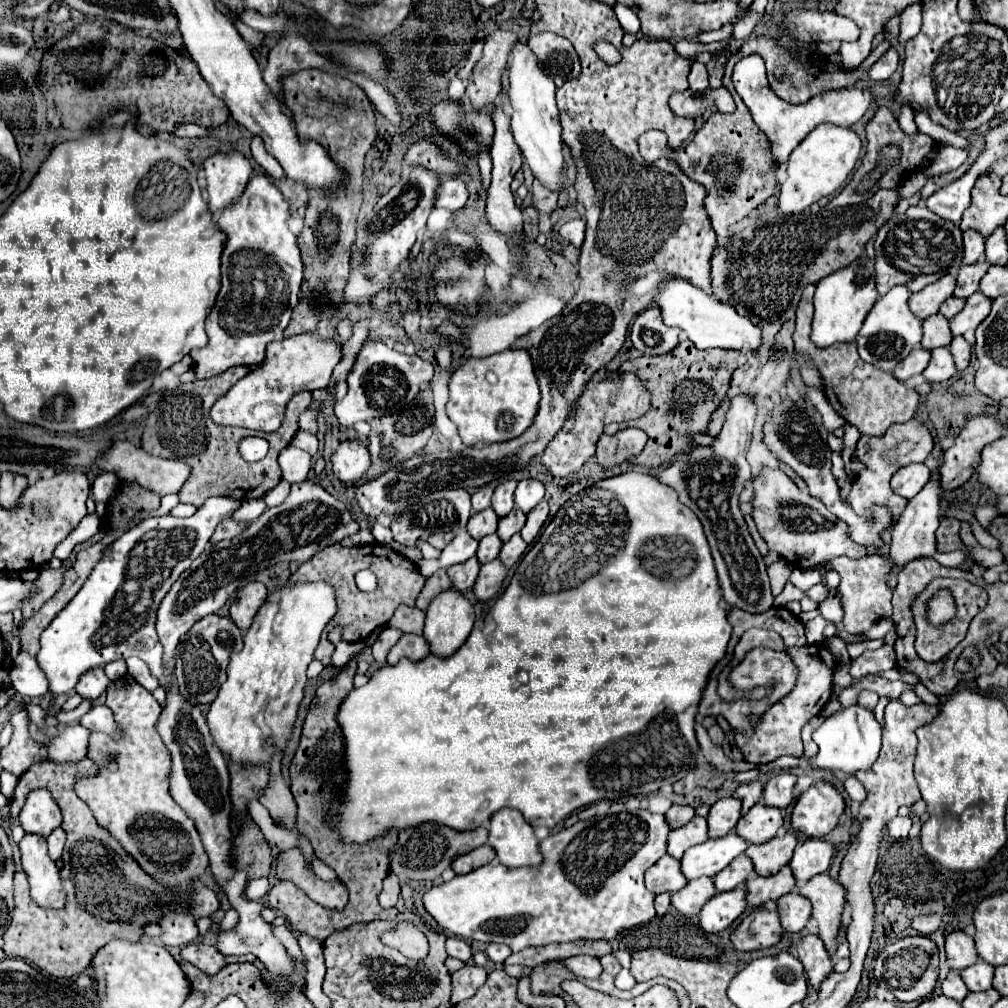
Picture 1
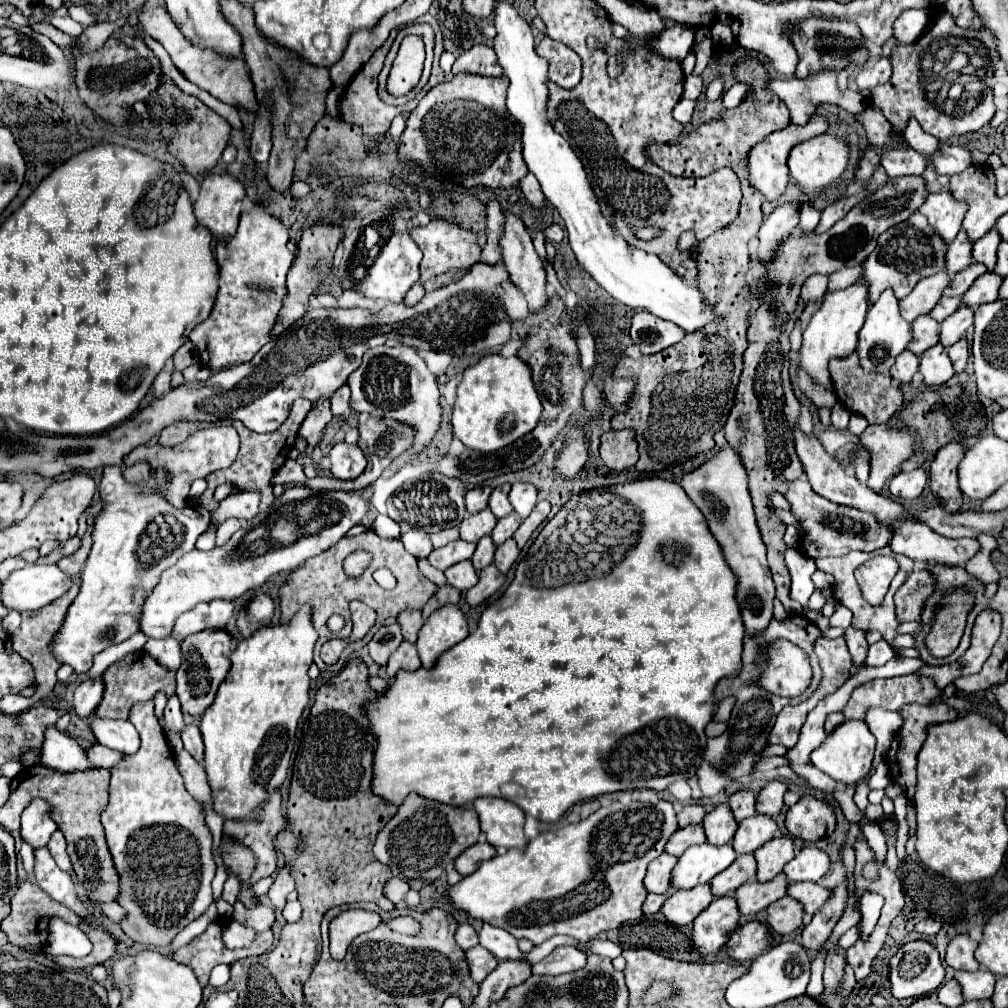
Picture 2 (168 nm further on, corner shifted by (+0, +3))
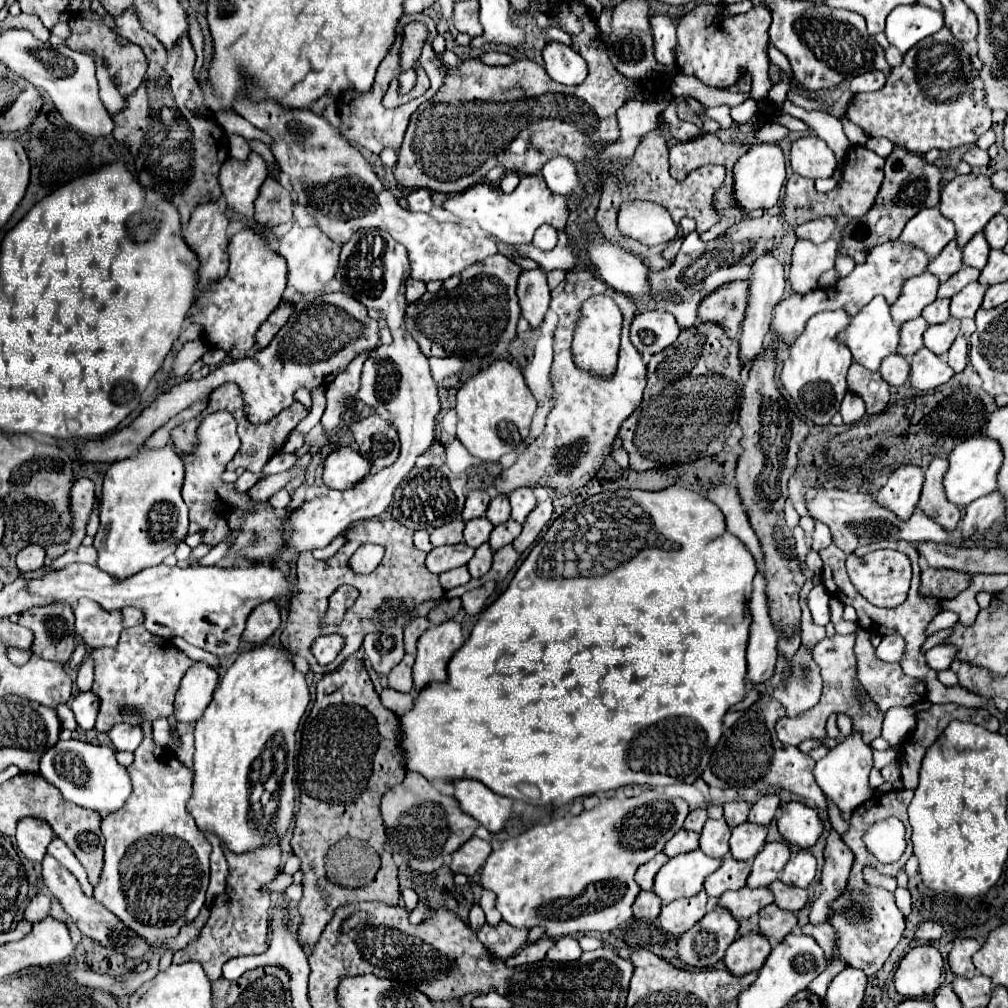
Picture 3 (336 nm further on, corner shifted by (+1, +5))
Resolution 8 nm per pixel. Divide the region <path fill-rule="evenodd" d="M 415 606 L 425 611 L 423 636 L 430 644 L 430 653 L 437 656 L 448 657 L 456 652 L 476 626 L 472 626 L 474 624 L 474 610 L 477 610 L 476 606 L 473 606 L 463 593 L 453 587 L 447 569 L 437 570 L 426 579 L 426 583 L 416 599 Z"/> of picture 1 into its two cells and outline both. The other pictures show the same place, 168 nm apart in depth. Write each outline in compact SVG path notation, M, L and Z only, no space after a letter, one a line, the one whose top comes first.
M447 569L437 570L426 579L426 583L424 583L423 589L416 599L415 606L422 611L426 611L431 600L433 600L437 594L440 594L440 592L450 587L453 587L453 585L448 577Z
M455 587L437 594L425 611L423 636L430 644L430 653L448 657L462 647L476 626L472 626L474 610L476 606Z

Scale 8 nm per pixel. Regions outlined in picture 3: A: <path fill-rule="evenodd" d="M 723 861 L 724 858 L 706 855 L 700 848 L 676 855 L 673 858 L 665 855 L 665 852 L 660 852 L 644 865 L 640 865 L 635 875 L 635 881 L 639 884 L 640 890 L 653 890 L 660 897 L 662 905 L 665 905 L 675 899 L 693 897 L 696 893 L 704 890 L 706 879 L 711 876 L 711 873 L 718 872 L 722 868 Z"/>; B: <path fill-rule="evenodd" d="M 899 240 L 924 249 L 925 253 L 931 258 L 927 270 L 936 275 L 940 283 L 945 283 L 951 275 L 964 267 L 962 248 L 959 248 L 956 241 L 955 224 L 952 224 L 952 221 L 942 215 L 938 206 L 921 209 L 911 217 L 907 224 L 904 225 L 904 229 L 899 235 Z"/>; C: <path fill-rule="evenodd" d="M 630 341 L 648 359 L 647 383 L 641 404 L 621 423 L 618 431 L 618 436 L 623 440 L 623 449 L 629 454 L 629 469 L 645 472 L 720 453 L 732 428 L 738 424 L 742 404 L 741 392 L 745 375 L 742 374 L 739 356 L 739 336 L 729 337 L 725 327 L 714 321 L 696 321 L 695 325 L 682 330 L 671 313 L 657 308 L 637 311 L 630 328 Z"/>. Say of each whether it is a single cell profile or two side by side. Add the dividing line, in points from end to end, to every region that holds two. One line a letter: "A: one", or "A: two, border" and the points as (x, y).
A: two, border (670, 858), (656, 873), (652, 889)
B: two, border (955, 240), (952, 239), (936, 256), (931, 258)
C: two, border (681, 329), (678, 337), (672, 343), (661, 351), (647, 357)

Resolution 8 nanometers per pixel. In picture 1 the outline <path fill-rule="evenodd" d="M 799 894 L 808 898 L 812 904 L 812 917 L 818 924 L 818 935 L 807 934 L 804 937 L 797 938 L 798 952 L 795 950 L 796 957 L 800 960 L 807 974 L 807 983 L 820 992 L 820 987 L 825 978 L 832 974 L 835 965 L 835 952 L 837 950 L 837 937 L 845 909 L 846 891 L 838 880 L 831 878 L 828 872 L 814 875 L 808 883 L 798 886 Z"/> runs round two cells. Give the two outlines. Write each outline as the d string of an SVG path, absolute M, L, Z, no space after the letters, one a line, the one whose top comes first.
M828 872L814 875L808 883L798 886L799 894L812 904L812 917L817 921L819 938L836 960L837 937L845 909L846 891Z
M807 934L797 938L798 952L795 950L796 957L800 960L807 974L807 983L820 992L820 987L825 978L834 971L835 960L826 950L826 946L819 935Z

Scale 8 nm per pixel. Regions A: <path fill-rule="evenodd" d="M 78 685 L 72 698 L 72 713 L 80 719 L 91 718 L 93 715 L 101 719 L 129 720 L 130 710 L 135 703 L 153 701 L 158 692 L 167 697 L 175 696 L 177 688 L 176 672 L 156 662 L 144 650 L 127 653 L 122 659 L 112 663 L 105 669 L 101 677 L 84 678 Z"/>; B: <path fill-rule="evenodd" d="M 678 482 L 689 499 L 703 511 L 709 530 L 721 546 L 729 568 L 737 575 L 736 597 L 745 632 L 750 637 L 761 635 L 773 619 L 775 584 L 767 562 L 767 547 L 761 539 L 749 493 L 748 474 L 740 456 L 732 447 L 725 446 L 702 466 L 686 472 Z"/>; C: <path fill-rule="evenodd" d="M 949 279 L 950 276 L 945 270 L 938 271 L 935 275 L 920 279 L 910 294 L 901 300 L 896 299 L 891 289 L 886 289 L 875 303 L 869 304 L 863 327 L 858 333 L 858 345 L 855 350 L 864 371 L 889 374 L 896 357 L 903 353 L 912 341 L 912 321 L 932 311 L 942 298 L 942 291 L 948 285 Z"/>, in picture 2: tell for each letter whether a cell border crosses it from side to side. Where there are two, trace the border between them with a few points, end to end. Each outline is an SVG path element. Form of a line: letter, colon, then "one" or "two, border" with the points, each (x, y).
A: two, border (101, 677), (103, 683), (102, 697), (94, 711), (95, 713)
B: one
C: two, border (899, 300), (899, 313), (910, 324)

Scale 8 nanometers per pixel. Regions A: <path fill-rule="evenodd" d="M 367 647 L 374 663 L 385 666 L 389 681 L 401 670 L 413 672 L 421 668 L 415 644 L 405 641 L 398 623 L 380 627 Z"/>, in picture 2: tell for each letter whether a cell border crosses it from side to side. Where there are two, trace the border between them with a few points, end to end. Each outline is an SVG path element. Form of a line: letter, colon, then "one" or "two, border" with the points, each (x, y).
A: two, border (404, 639), (388, 657), (385, 665)

